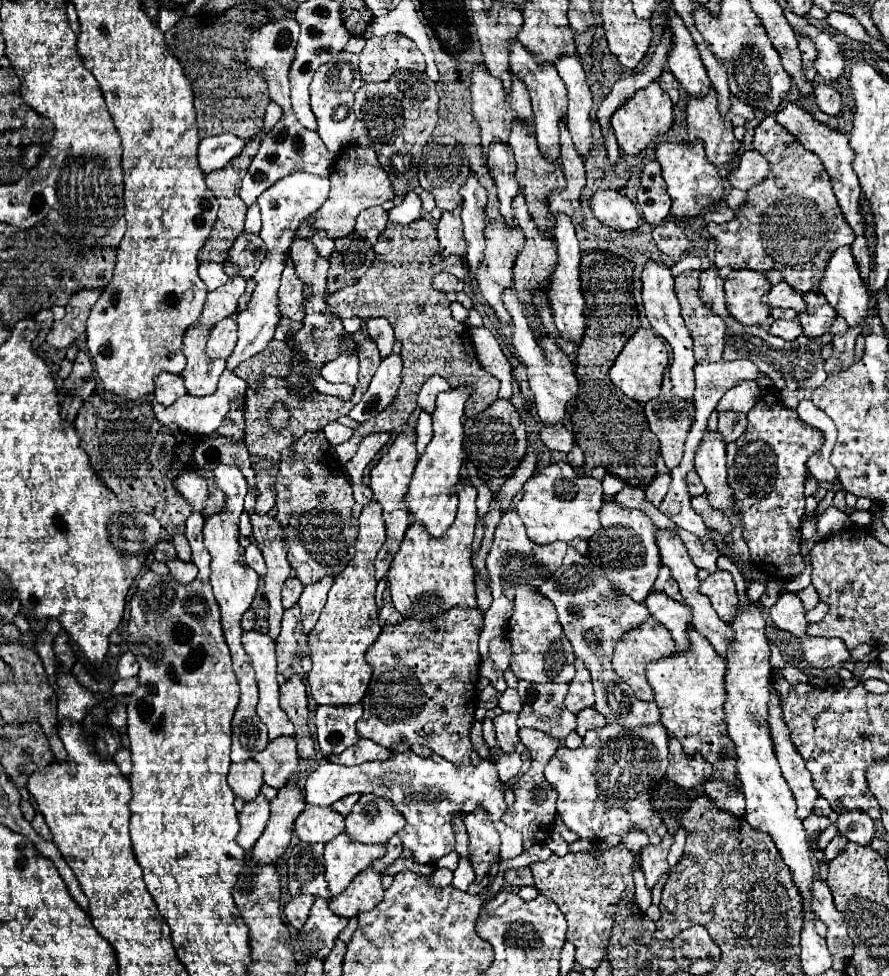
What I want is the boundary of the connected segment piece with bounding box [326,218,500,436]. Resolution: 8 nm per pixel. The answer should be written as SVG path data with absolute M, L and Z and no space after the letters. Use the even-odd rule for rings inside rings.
M424 218L412 224L388 224L384 234L380 236L378 244L374 246L374 262L372 268L352 286L342 288L334 294L326 296L326 304L330 306L332 314L338 318L361 318L368 320L376 316L384 316L392 328L398 342L402 342L402 386L392 402L390 408L380 412L372 422L362 424L356 432L362 436L378 434L378 432L396 432L404 428L410 414L416 406L416 396L422 384L432 374L440 374L450 382L452 388L460 384L472 384L472 400L468 402L468 416L480 414L488 408L496 396L500 382L488 374L476 360L468 328L456 322L450 314L450 302L444 292L434 290L432 276L438 272L457 273L457 276L466 276L463 259L460 256L442 258L438 252L438 238L436 230L428 228Z

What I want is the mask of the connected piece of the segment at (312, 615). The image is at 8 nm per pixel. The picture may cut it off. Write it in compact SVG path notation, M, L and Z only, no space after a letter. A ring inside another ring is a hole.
M324 576L314 584L308 584L298 600L300 608L302 608L302 622L304 622L304 632L310 632L314 628L314 624L318 622L318 616L326 604L326 594L332 586L334 578L332 576Z

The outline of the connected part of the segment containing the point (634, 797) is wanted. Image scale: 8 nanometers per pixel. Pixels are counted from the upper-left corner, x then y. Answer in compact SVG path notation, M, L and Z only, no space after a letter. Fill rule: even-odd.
M660 722L638 728L622 728L620 724L606 724L602 728L590 728L582 738L582 746L576 750L560 746L556 754L550 758L544 776L558 792L556 808L562 822L580 838L602 840L610 834L626 834L634 826L638 826L638 830L646 832L648 836L656 834L656 828L660 826L662 820L652 808L650 798L652 798L652 786L664 778L666 768L668 768L668 736Z

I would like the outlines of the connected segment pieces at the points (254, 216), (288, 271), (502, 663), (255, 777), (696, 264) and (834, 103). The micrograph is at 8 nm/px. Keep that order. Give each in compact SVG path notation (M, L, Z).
M256 204L248 210L246 214L246 228L244 232L246 234L258 234L262 228L262 220L260 220L260 208L256 208Z
M286 266L282 272L282 282L278 290L280 298L280 312L284 318L290 320L302 320L304 316L304 286L300 278L296 276L296 270L292 266Z
M492 638L490 640L490 660L498 672L508 670L512 658L512 646L506 638Z
M254 760L230 764L228 784L238 798L242 798L244 802L252 802L264 784L260 764L256 764Z
M686 254L682 262L678 262L676 266L672 266L672 276L678 278L680 272L688 272L688 270L698 270L700 268L700 258L696 254Z
M816 84L816 104L822 112L830 114L830 116L836 116L842 112L842 98L840 94L830 86L830 84Z

